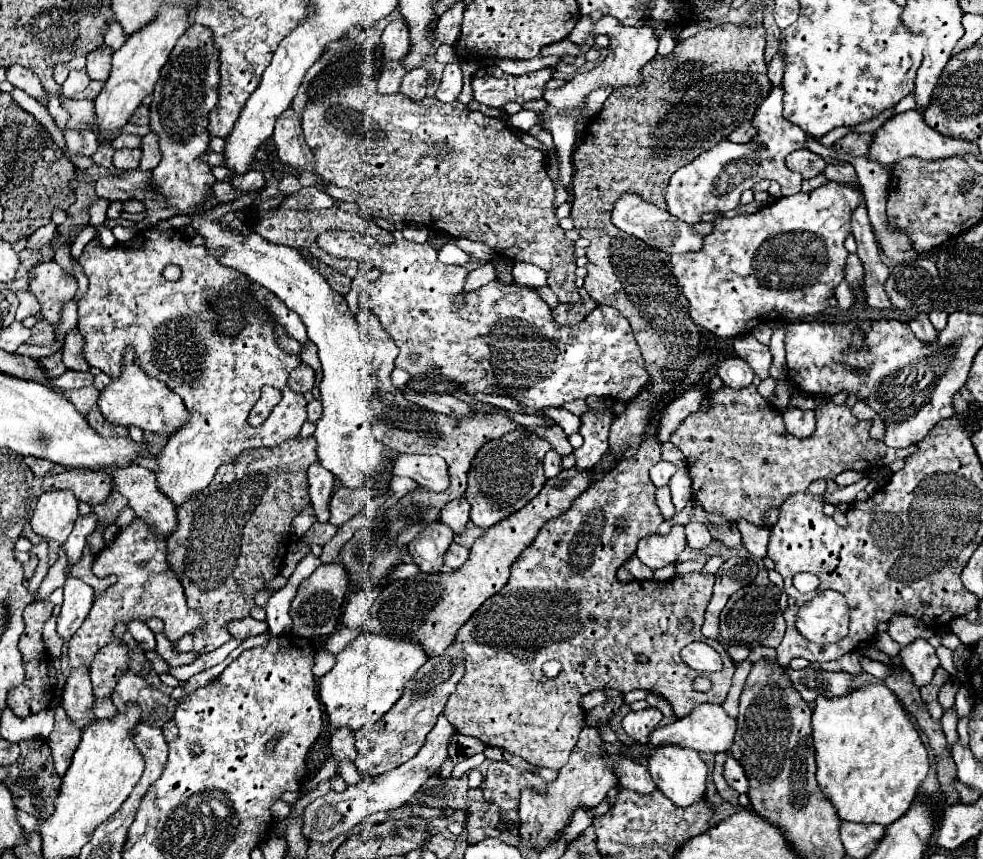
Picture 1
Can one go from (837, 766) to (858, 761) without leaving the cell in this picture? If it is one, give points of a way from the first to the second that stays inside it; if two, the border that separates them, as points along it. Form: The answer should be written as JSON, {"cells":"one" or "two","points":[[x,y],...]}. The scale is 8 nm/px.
{"cells":"one","points":[[847,764]]}

